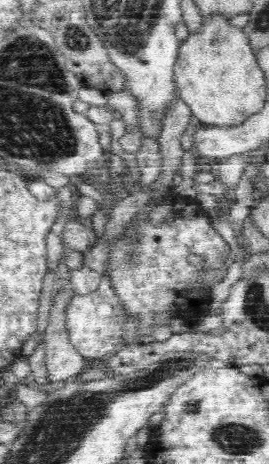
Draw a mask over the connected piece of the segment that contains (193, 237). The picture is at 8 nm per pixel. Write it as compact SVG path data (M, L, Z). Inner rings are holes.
M180 198L172 204L166 200L160 201L160 204L154 210L150 210L148 216L137 224L137 236L142 238L140 244L129 246L125 241L130 238L130 235L126 235L126 233L116 237L116 242L107 244L102 235L100 239L96 238L90 250L83 253L83 266L100 275L106 274L110 279L110 284L117 292L123 308L140 320L140 322L130 321L125 316L123 344L138 343L138 334L145 337L150 336L156 326L156 316L166 318L168 325L172 322L171 318L178 318L178 320L186 322L196 322L204 318L206 304L210 300L210 290L223 280L222 277L216 276L230 254L230 247L211 226L210 218L202 216L207 212L202 211L204 210L200 210L196 204L194 206L186 204L186 210L184 210ZM178 218L188 218L194 222L178 224ZM192 254L202 256L205 263L198 266L192 265L188 261L188 256L192 256ZM196 274L201 274L202 281L197 286L193 286L191 281ZM196 300L199 300L198 304L194 306L196 312L192 312L186 304L196 302Z

